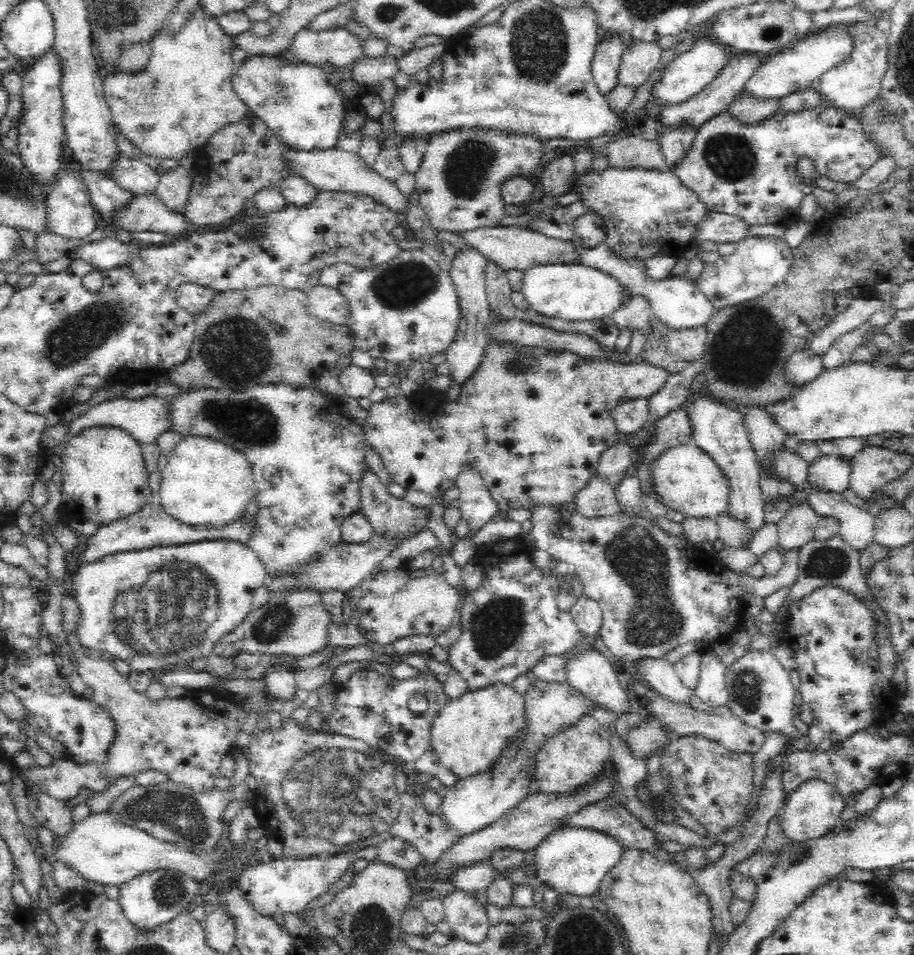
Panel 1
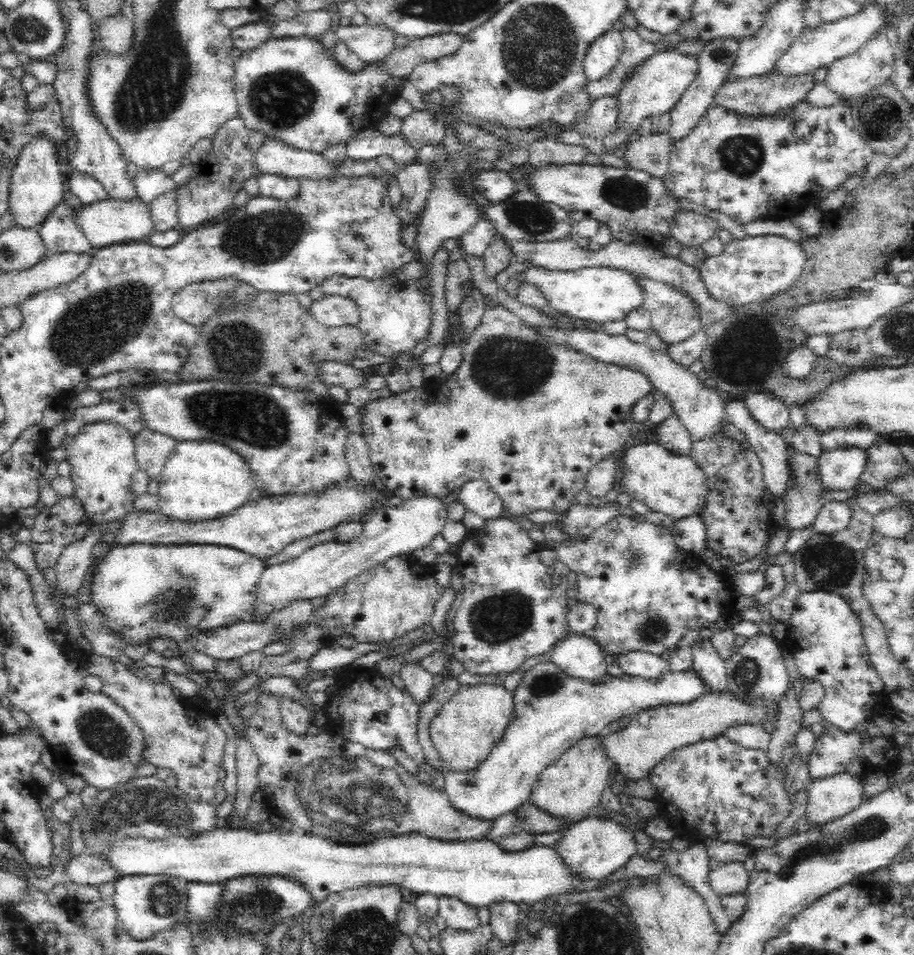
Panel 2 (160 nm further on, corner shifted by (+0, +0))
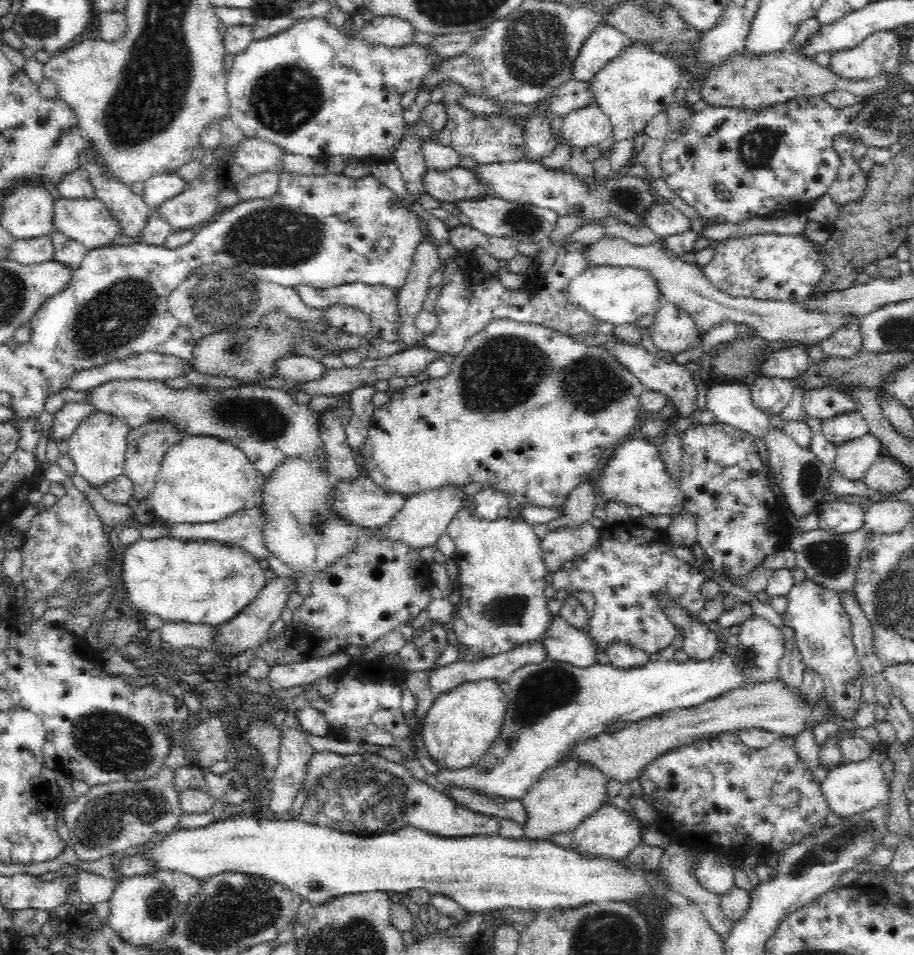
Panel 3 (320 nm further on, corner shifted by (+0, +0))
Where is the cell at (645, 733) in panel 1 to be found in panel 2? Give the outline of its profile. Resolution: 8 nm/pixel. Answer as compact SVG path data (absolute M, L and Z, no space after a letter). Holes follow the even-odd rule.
M724 690L721 693L702 694L688 704L664 704L642 709L631 717L627 727L615 733L605 732L601 738L608 759L618 766L618 774L637 781L648 777L654 766L677 748L719 737L725 728L736 723L768 722L772 715L776 717L777 712L775 708L767 708L761 702L753 706L742 704Z

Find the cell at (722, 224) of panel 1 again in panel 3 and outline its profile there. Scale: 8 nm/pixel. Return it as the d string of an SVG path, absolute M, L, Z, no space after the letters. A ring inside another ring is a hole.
M656 203L646 214L646 224L659 238L684 234L692 228L692 220L670 203Z

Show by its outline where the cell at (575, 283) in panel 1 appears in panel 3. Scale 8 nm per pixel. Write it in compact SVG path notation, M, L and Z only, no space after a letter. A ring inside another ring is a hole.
M588 267L565 286L566 300L581 308L592 318L600 322L610 322L614 326L634 324L648 314L654 314L662 306L662 296L659 294L655 280L649 272L632 267Z

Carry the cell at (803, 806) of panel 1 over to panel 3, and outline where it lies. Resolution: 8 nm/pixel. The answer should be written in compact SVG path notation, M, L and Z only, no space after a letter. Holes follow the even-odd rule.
M873 747L870 758L862 762L852 762L852 764L842 764L826 774L826 777L819 782L819 789L824 797L828 812L836 816L848 816L878 803L888 803L889 785L884 780L881 773L881 766L885 760L885 747Z

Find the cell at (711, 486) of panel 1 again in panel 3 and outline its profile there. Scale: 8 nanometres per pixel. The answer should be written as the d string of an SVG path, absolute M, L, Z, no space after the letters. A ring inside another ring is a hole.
M628 439L615 449L606 471L596 477L597 489L602 501L624 502L637 506L649 516L678 517L686 508L687 497L681 488L681 478L675 478L662 461L657 445L648 439Z

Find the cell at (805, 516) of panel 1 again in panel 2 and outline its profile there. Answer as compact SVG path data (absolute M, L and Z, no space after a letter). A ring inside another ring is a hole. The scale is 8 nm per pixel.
M791 448L791 454L793 454L793 458L789 462L792 464L796 483L793 483L793 488L783 495L783 501L785 502L784 523L786 524L786 529L784 530L789 535L813 527L819 510L828 502L848 502L850 496L858 495L856 487L850 490L826 490L826 488L822 487L822 483L818 481L818 459L796 453L794 448Z

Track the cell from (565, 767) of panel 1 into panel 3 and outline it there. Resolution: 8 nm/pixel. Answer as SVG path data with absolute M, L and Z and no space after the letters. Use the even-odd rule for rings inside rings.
M570 757L548 767L538 782L522 796L528 820L524 826L528 839L546 839L559 833L571 833L585 818L604 806L608 777L597 766Z

